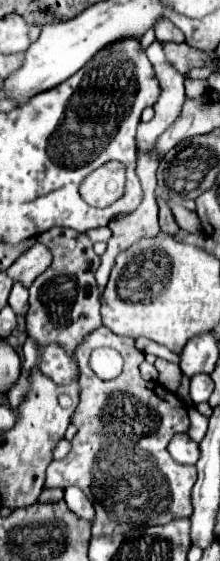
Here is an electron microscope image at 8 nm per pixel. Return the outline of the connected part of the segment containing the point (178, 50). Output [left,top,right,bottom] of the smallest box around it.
[162,43,188,71]

